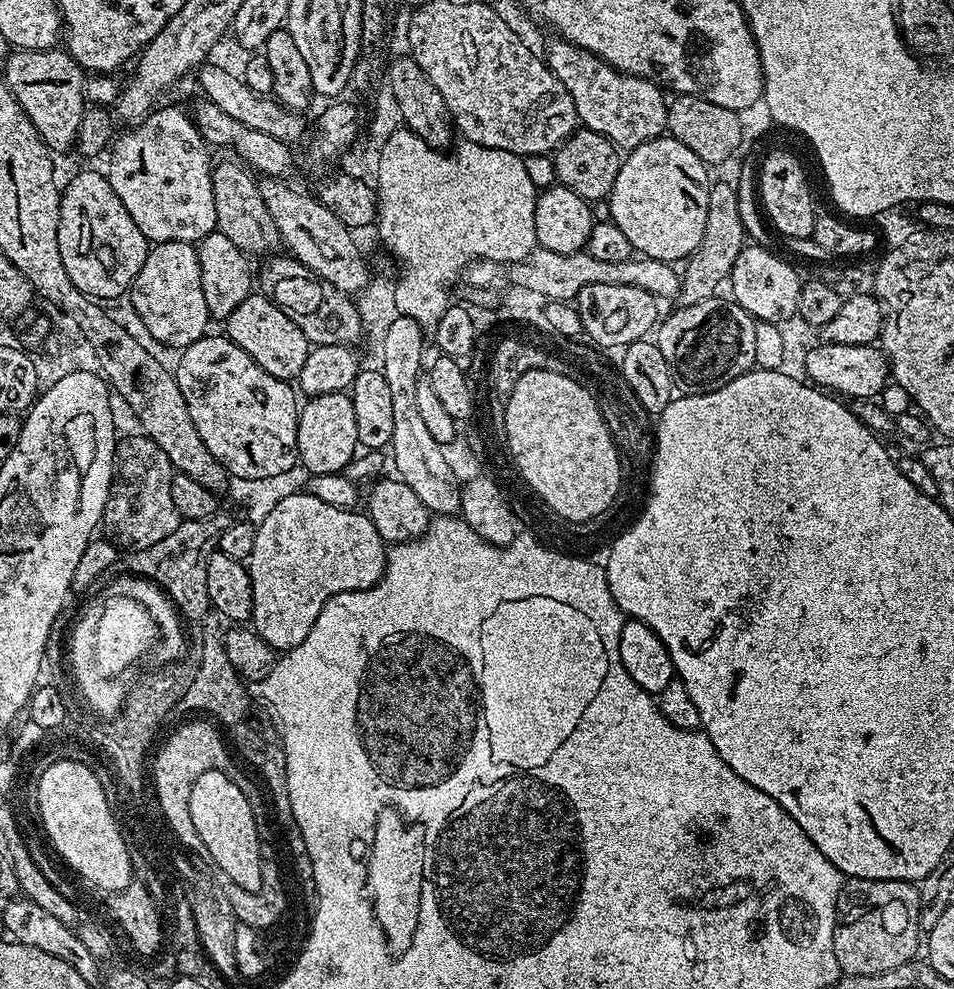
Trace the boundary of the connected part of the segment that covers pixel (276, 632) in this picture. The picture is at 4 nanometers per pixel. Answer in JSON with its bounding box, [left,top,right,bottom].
[246,490,386,653]

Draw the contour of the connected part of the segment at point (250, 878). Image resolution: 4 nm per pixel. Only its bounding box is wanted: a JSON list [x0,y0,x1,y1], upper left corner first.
[190,770,264,894]

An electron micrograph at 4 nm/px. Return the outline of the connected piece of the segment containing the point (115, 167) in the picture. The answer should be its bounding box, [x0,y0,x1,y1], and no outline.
[106,107,217,244]

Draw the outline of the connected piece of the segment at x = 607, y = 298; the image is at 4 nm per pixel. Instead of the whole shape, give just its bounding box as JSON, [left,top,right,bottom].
[574,284,658,350]

